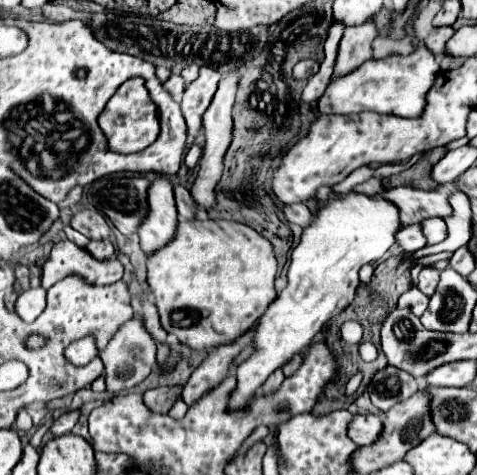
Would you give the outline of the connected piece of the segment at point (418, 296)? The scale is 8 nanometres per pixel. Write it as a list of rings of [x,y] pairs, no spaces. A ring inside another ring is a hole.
[[[412,287],[412,289],[408,289],[406,293],[400,295],[400,299],[398,299],[398,307],[410,307],[410,309],[414,311],[414,315],[420,317],[420,315],[426,311],[428,301],[430,301],[428,295],[424,295],[424,293],[420,293],[420,289]]]

